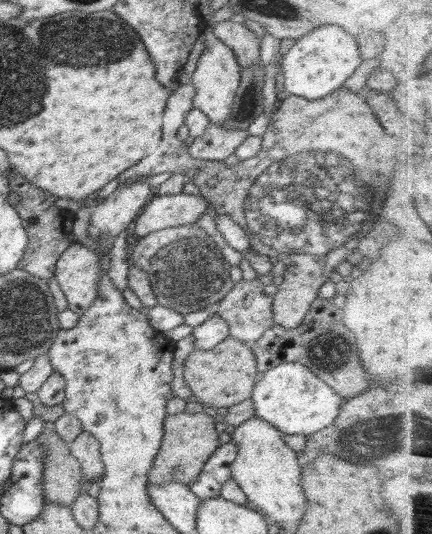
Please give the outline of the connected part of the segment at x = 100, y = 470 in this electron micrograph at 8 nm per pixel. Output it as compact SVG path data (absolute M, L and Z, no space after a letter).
M82 431L69 443L71 454L80 462L84 484L98 482L105 474L99 441L88 432Z

